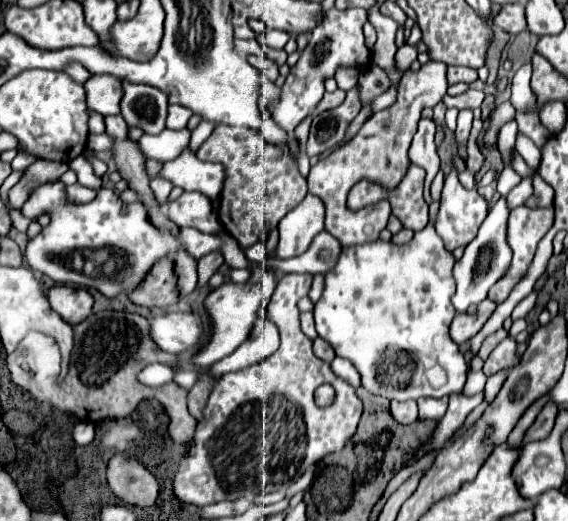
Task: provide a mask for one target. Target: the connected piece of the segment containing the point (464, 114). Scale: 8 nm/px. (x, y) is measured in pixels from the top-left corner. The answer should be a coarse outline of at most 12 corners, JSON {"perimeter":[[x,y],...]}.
{"perimeter":[[465,108],[457,118],[459,154],[465,158],[465,144],[471,132],[473,110]]}

